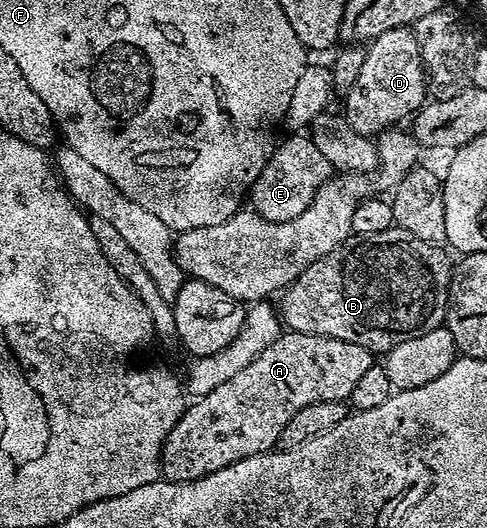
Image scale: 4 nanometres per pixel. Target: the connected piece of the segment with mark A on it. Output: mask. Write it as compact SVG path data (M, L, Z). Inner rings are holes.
M286 330L235 377L186 406L161 446L162 476L171 483L196 481L235 461L274 450L283 425L299 409L315 405L315 401L348 400L355 381L374 365L374 352L363 345Z

